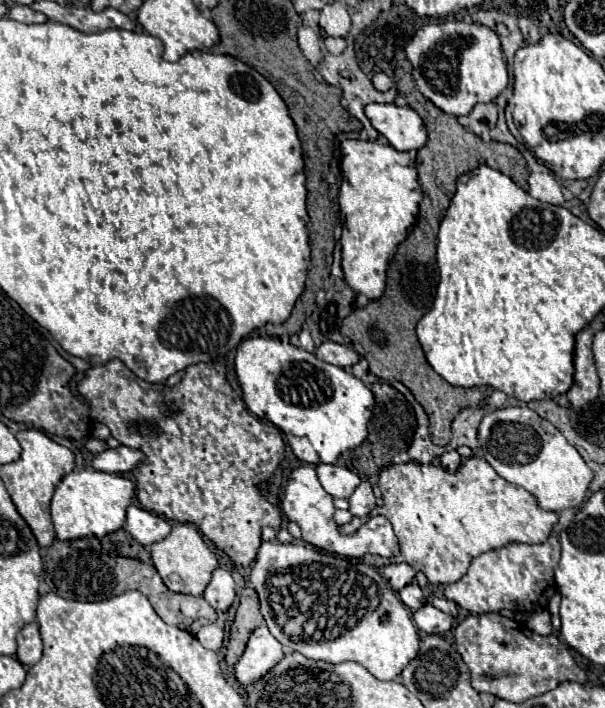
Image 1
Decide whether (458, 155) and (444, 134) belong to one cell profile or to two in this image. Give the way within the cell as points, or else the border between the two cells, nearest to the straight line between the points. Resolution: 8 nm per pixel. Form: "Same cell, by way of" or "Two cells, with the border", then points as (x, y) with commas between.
Same cell, by way of (453, 144)

